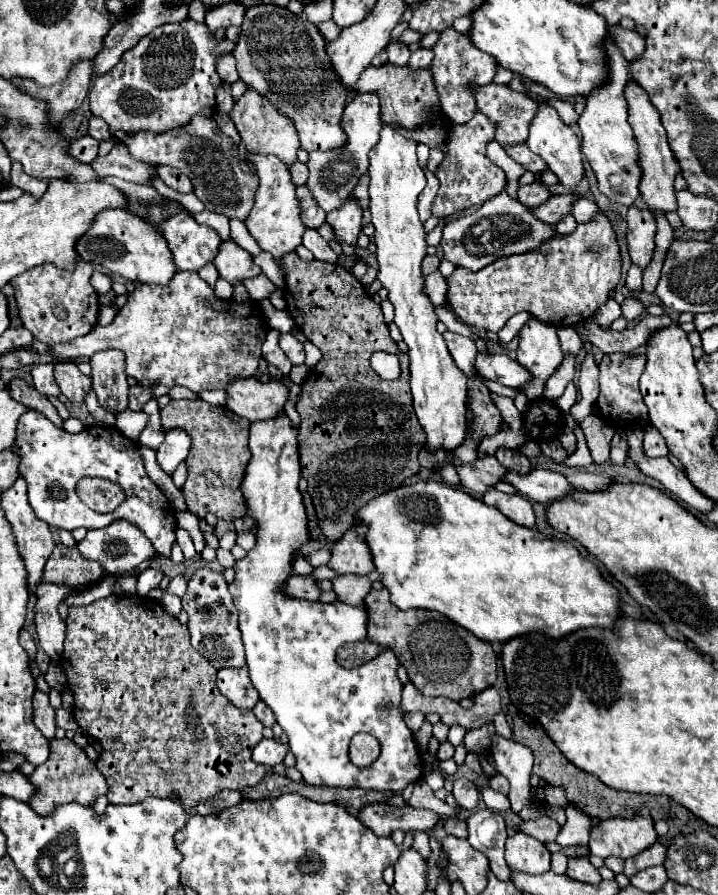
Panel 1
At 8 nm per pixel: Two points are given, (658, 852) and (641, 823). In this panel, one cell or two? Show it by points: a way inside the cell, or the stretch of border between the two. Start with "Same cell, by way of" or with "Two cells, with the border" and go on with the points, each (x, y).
Two cells, with the border (625, 860), (640, 855), (643, 851), (645, 851), (645, 849), (648, 849), (649, 847), (651, 847), (651, 845), (654, 845), (656, 842), (660, 840)

